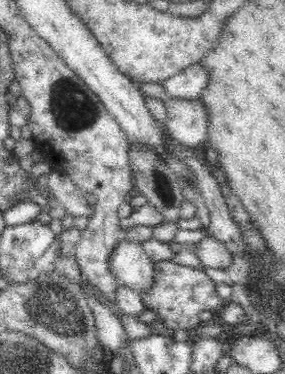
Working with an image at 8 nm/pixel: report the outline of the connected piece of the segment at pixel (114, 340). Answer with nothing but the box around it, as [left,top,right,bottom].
[88,299,130,358]

